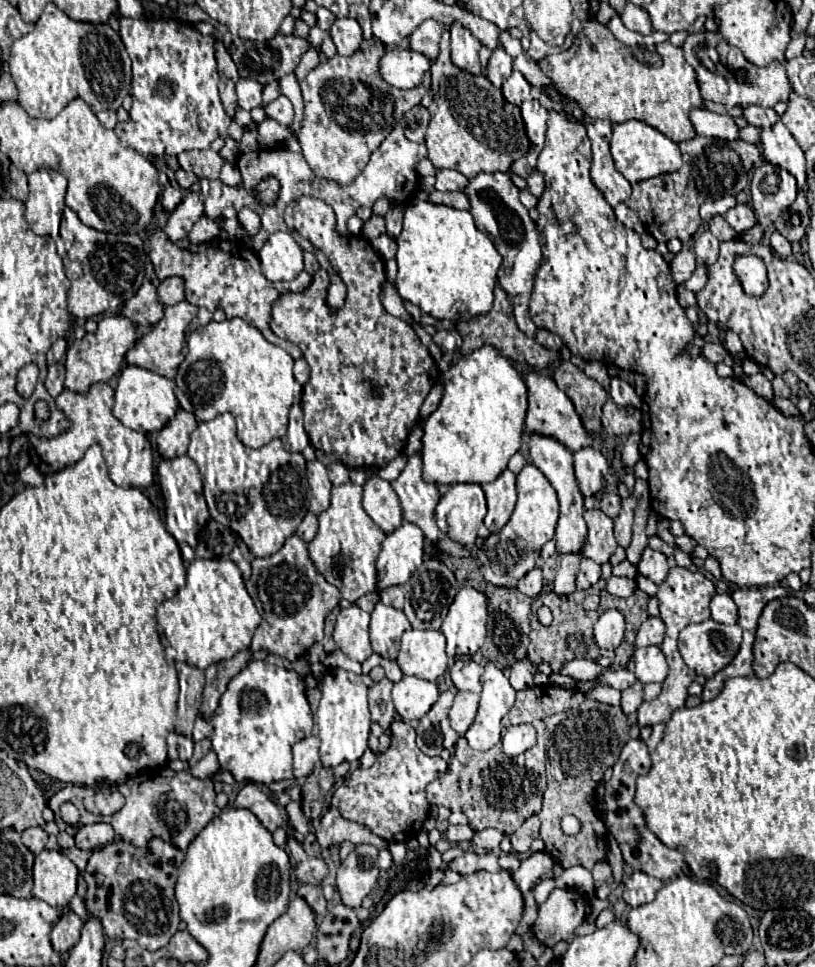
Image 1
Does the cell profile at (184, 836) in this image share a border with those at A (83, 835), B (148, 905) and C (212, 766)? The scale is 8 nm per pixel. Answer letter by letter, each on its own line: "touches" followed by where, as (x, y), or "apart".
A: touches (112, 826)
B: touches (149, 840)
C: touches (196, 777)

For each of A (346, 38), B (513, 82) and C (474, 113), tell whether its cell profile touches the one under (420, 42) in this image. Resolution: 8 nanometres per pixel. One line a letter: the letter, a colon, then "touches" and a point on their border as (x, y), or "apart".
A: apart
B: apart
C: touches (438, 45)

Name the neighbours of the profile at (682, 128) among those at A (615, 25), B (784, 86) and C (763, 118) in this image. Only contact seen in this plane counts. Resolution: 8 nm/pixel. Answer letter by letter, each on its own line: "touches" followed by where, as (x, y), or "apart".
A: touches (621, 41)
B: touches (693, 71)
C: apart

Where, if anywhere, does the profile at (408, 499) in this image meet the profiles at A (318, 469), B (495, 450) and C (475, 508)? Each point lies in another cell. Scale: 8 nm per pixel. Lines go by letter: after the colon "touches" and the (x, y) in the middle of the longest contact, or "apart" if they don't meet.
A: apart
B: touches (422, 471)
C: touches (435, 519)

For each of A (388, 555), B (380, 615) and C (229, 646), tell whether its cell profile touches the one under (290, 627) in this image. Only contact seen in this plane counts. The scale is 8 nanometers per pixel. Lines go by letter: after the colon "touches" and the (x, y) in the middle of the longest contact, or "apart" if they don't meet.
A: apart
B: apart
C: touches (252, 598)

